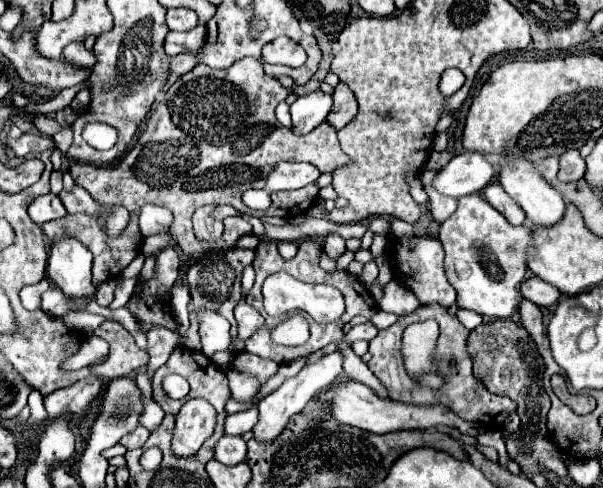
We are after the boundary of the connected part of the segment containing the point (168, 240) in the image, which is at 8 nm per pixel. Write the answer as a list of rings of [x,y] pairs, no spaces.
[[[164,230],[162,234],[156,234],[156,236],[148,236],[144,238],[141,245],[141,252],[145,256],[157,254],[164,246],[172,244],[172,236],[168,230]]]

